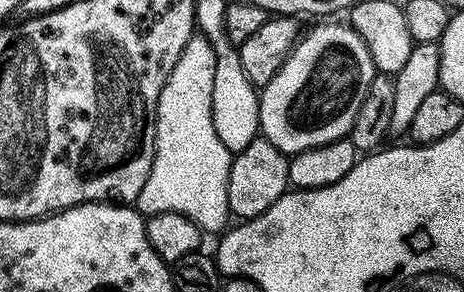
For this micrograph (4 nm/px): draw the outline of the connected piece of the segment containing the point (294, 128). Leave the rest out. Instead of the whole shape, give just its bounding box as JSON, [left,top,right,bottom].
[259,20,377,156]

